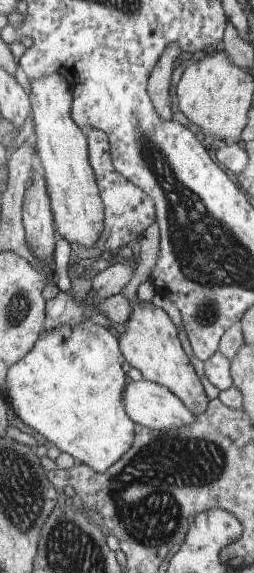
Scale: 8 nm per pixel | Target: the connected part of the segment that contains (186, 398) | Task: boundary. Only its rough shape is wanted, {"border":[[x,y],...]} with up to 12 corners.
{"border":[[131,300],[120,347],[194,416],[206,395],[168,315]]}

